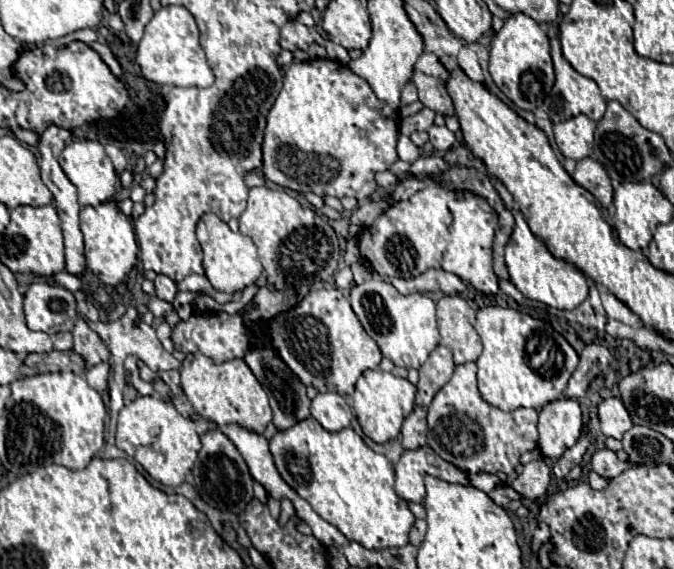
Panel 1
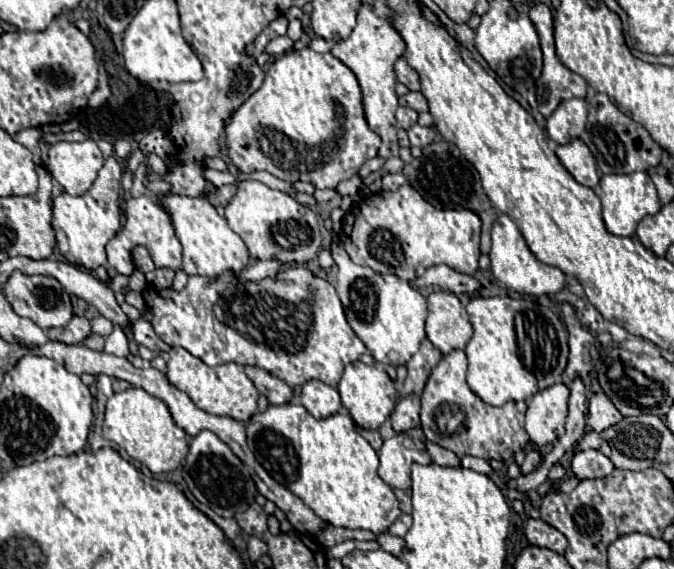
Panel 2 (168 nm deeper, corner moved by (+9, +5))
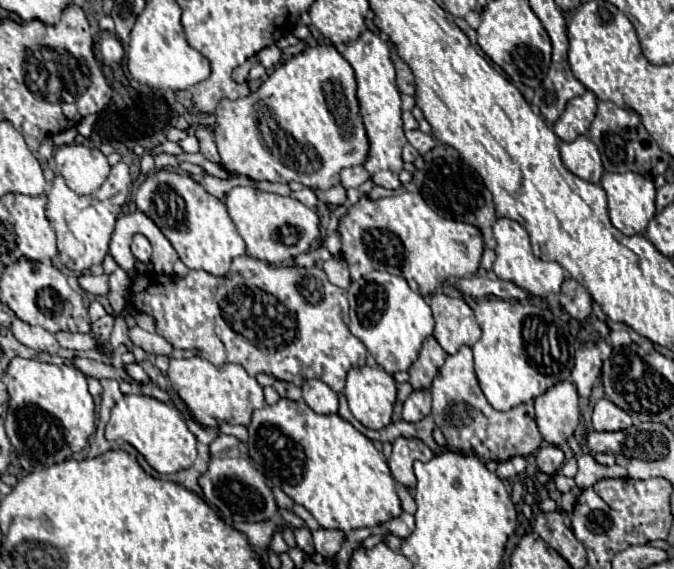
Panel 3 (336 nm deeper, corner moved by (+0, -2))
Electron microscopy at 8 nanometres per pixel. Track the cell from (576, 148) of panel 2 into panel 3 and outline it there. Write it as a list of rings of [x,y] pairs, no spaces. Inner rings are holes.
[[[578,135],[574,141],[560,143],[562,163],[580,179],[590,183],[600,183],[602,179],[602,161],[594,143],[586,135]]]

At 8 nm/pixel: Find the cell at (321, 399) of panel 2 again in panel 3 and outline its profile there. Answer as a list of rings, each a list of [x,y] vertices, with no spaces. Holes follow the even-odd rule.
[[[306,379],[302,383],[302,399],[308,407],[314,407],[314,411],[318,411],[320,415],[338,411],[336,393],[320,379]]]

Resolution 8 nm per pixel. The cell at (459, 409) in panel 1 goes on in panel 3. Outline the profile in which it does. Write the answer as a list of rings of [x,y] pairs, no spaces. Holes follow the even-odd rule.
[[[460,347],[458,353],[448,355],[438,375],[432,381],[432,415],[436,425],[442,429],[448,447],[458,451],[474,449],[476,457],[482,461],[506,461],[516,455],[534,455],[542,443],[542,435],[534,423],[534,407],[518,405],[510,411],[496,411],[484,397],[474,367],[472,349]]]

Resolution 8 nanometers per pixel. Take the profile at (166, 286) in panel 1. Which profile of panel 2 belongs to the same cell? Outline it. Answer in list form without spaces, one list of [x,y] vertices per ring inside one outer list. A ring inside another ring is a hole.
[[[137,246],[137,248],[133,250],[133,264],[135,264],[135,268],[137,268],[137,270],[141,270],[143,274],[147,274],[147,272],[153,272],[153,270],[155,270],[153,260],[151,260],[151,258],[149,258],[149,254],[145,252],[145,248],[141,248],[141,246]]]

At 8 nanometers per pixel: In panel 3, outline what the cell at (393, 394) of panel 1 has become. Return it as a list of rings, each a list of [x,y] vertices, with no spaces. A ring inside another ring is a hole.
[[[356,367],[348,371],[344,395],[352,415],[368,429],[382,429],[392,419],[396,381],[382,367]]]

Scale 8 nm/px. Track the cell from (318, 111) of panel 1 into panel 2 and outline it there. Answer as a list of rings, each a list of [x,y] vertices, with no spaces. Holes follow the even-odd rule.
[[[309,46],[287,52],[271,64],[263,86],[231,116],[225,132],[229,158],[241,172],[251,174],[253,170],[267,170],[281,180],[311,182],[315,188],[337,188],[339,182],[357,174],[365,160],[375,158],[381,146],[381,138],[365,120],[361,88],[357,88],[353,72],[329,52],[317,54]]]

